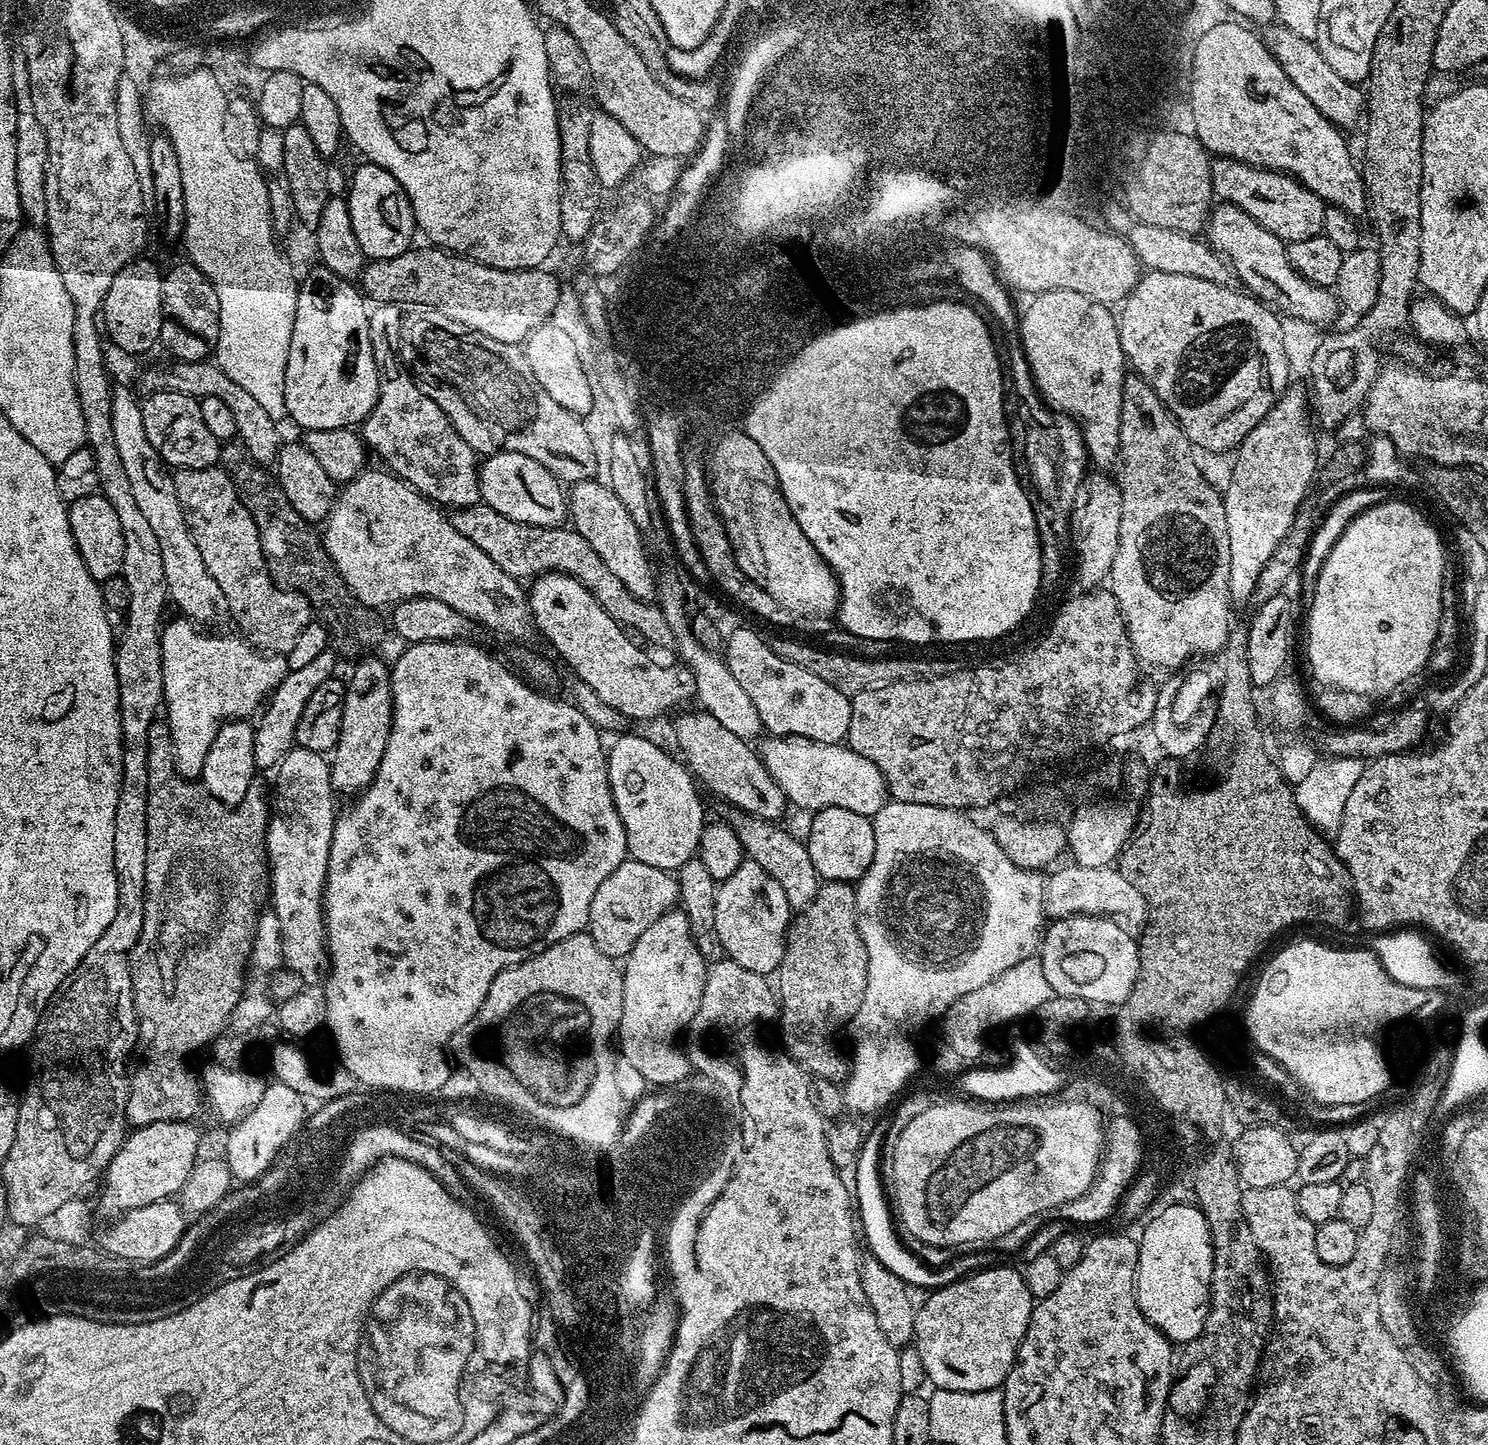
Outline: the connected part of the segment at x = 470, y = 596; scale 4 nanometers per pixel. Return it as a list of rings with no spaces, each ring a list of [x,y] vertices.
[[[365,470],[353,480],[347,481],[337,491],[327,520],[322,524],[322,539],[325,550],[337,567],[338,574],[346,586],[367,608],[383,609],[383,604],[395,606],[401,600],[415,596],[438,598],[466,614],[477,625],[493,628],[504,636],[520,640],[530,628],[530,609],[525,589],[520,589],[521,581],[506,574],[490,557],[482,554],[470,538],[462,538],[454,530],[452,520],[444,517],[441,505],[423,496],[419,490],[391,471],[371,472]]]

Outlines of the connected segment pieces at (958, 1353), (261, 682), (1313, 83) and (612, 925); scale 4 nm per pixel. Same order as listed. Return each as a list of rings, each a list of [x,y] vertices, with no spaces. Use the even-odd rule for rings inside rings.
[[[983,1267],[952,1284],[929,1291],[925,1305],[916,1309],[914,1349],[933,1389],[981,1392],[999,1389],[1016,1363],[1016,1351],[1026,1334],[1034,1301],[1023,1275],[1012,1268]]]
[[[179,619],[172,620],[169,624],[167,621],[160,633],[164,687],[162,708],[165,713],[168,711],[166,723],[172,735],[172,751],[176,753],[177,770],[183,776],[200,778],[204,774],[206,754],[210,754],[210,746],[214,746],[214,738],[221,725],[233,718],[251,717],[251,712],[255,713],[271,697],[272,691],[284,680],[289,668],[283,655],[261,654],[243,635],[207,636],[204,633],[207,631],[201,630],[193,621]]]
[[[1273,22],[1263,29],[1262,41],[1268,48],[1270,54],[1274,56],[1282,66],[1286,78],[1314,102],[1314,106],[1322,115],[1335,124],[1341,130],[1349,130],[1356,123],[1361,123],[1366,112],[1366,96],[1357,85],[1346,82],[1346,78],[1341,78],[1330,65],[1326,63],[1326,58],[1318,50],[1315,40],[1300,38],[1294,34],[1293,30],[1288,30],[1279,22]]]
[[[626,858],[598,888],[588,915],[588,933],[602,954],[615,960],[623,959],[662,913],[677,907],[679,899],[680,891],[673,873]]]

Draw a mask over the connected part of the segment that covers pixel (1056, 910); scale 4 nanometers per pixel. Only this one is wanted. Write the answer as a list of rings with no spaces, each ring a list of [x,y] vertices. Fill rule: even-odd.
[[[1073,862],[1067,864],[1065,868],[1057,867],[1057,872],[1052,877],[1049,875],[1044,882],[1044,915],[1049,921],[1061,920],[1067,916],[1111,916],[1119,918],[1128,932],[1136,934],[1143,929],[1148,919],[1148,907],[1137,888],[1127,878],[1122,878],[1119,867],[1085,867]]]

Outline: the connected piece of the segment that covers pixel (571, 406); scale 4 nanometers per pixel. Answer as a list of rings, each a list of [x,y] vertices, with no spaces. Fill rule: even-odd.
[[[549,322],[543,328],[536,329],[524,341],[522,347],[535,377],[542,382],[543,389],[566,410],[578,417],[587,417],[592,404],[594,408],[594,380],[590,372],[584,369],[585,361],[574,346],[573,340],[569,339],[569,335],[560,330],[554,322]]]

